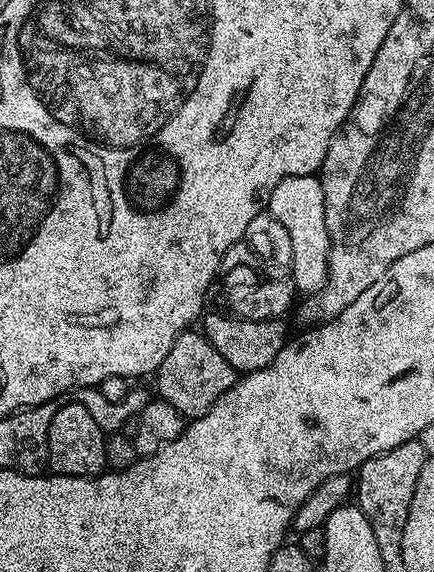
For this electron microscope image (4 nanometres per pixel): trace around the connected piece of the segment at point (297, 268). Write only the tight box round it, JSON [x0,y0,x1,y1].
[267,175,329,292]

